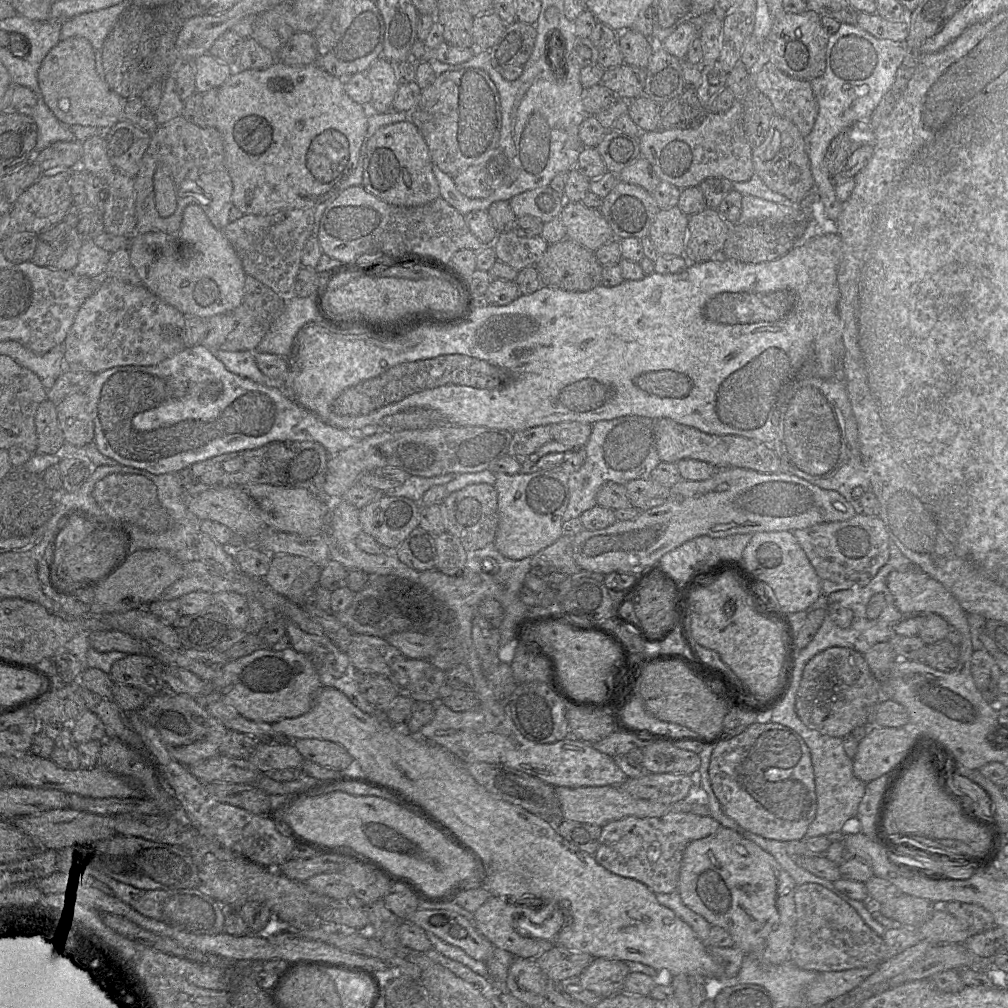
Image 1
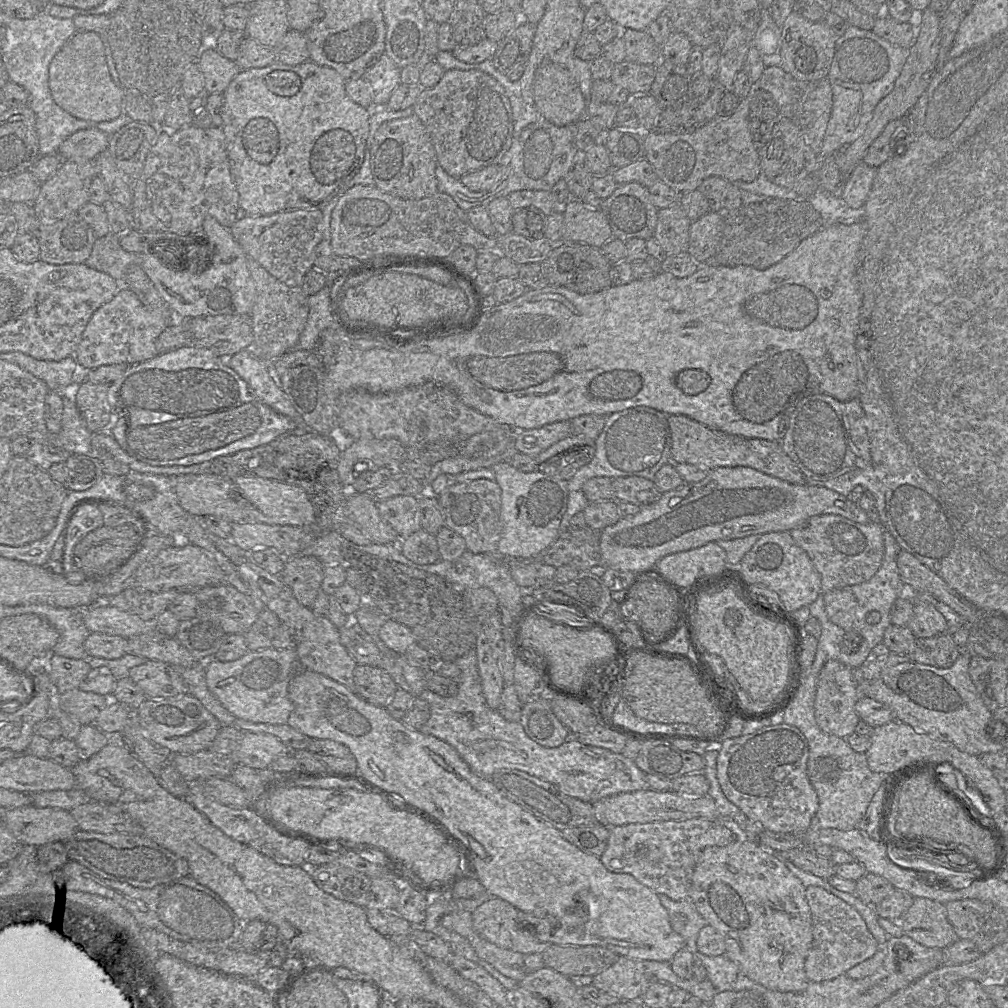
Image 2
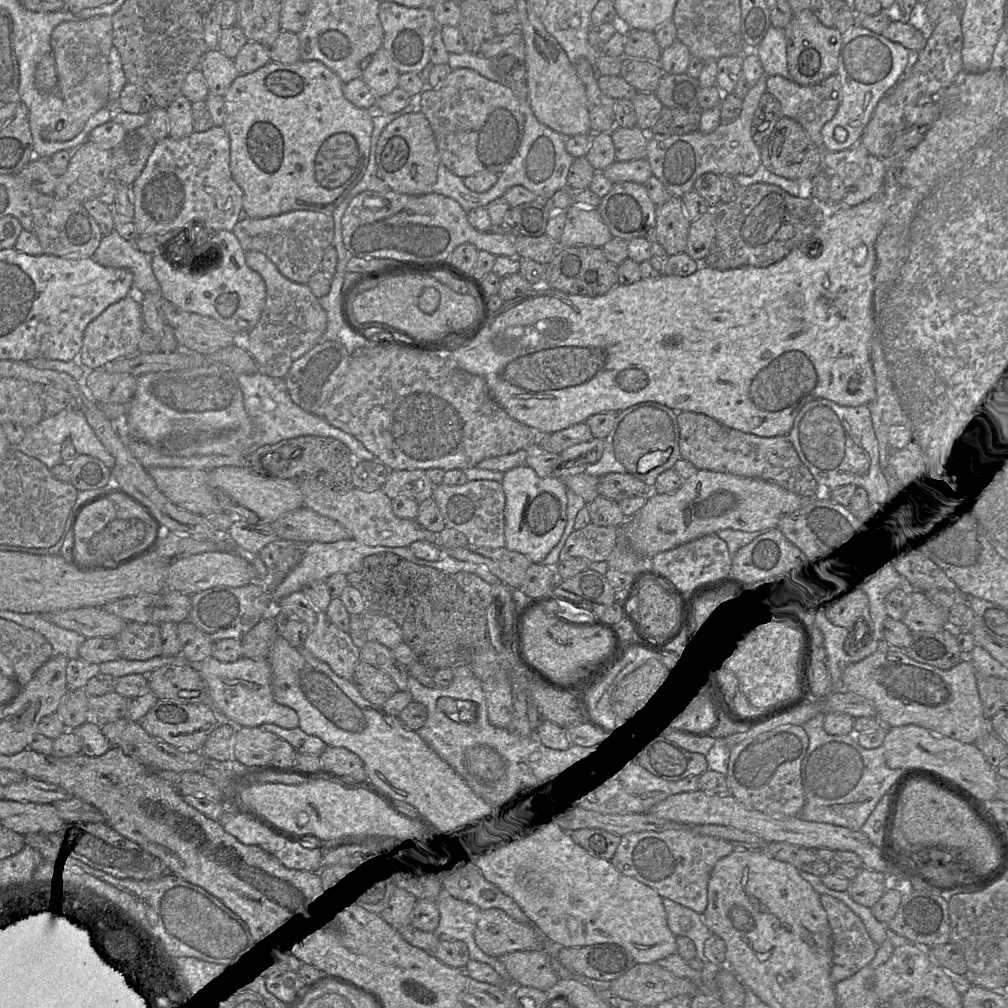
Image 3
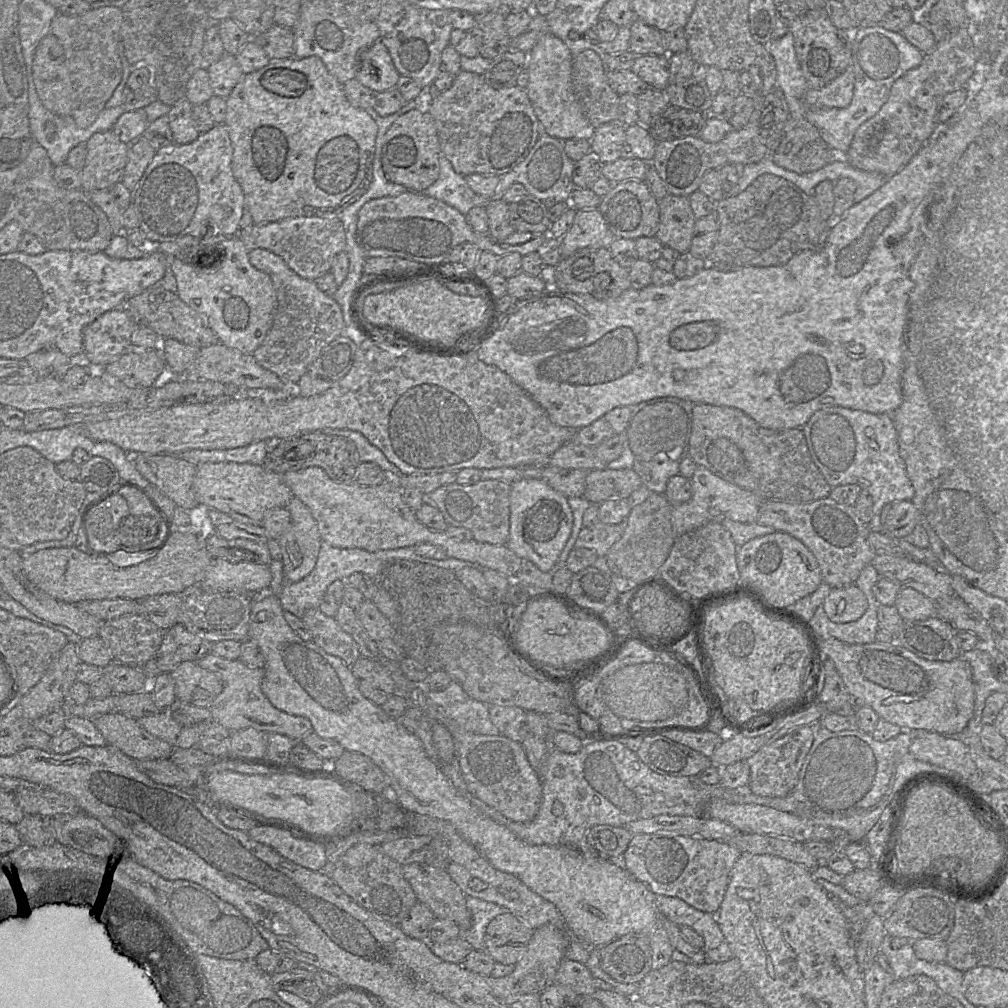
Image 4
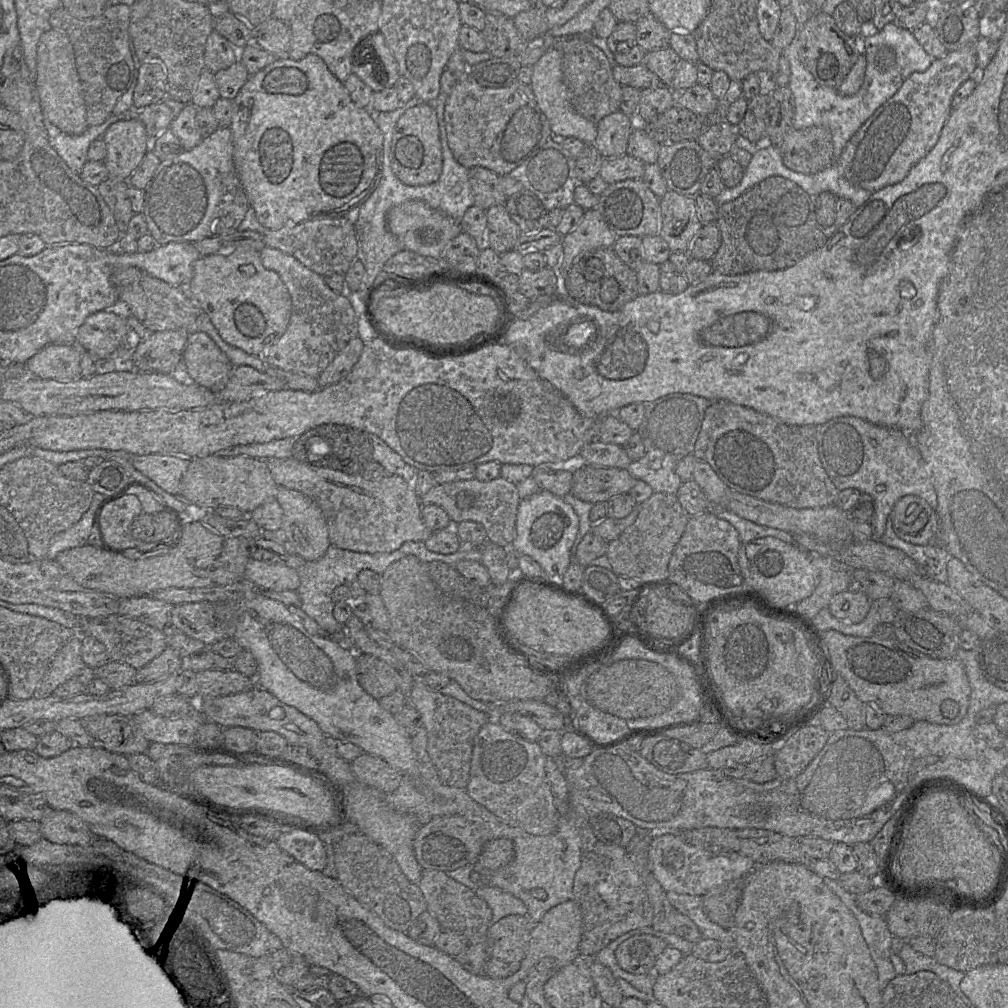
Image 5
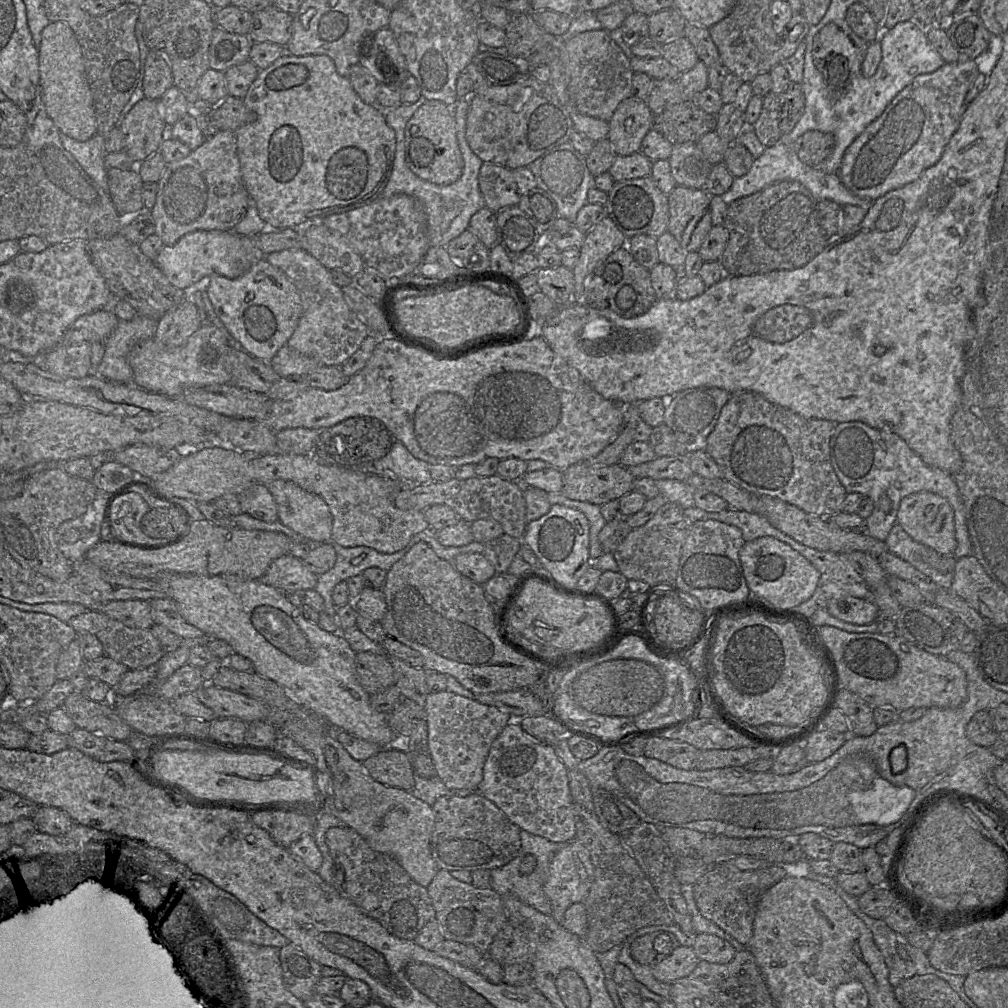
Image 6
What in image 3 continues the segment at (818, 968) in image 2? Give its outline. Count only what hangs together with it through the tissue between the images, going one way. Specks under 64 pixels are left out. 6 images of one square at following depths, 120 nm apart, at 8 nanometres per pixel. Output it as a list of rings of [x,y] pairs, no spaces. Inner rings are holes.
[[[826,894],[820,895],[820,901],[827,913],[832,930],[833,948],[830,979],[835,984],[867,966],[875,957],[878,946],[869,936],[861,919],[845,903]]]

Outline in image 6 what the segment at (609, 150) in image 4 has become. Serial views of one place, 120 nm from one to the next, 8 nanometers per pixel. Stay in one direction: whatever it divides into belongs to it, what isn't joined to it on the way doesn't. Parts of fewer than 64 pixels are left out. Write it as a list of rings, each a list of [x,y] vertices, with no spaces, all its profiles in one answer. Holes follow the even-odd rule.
[[[625,98],[608,122],[607,140],[616,156],[628,156],[639,152],[641,142],[651,130],[654,114],[644,99]]]

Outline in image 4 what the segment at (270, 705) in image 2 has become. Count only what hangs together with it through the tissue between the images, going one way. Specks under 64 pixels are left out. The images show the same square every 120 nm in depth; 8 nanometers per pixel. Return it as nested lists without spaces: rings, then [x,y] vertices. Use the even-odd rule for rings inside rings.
[[[213,652],[206,654],[197,663],[202,668],[216,673],[223,681],[223,690],[209,707],[215,723],[232,732],[253,728],[264,733],[282,734],[296,743],[300,742],[305,735],[314,732],[307,718],[290,715],[272,705],[261,689],[264,669],[251,668],[240,659],[229,660]]]

